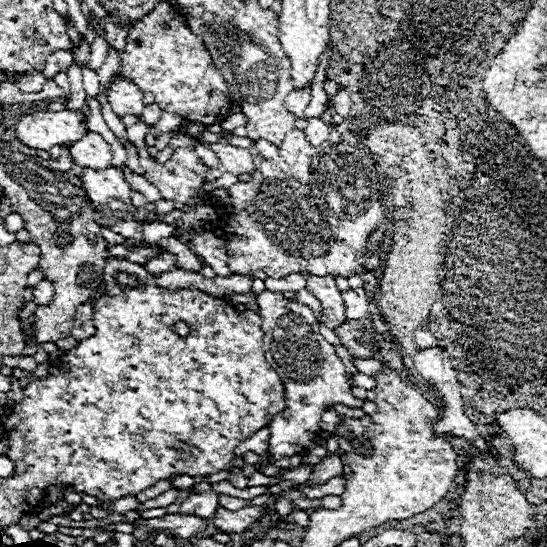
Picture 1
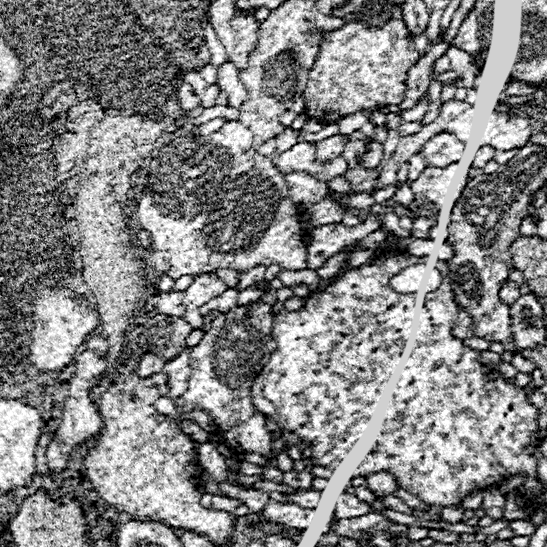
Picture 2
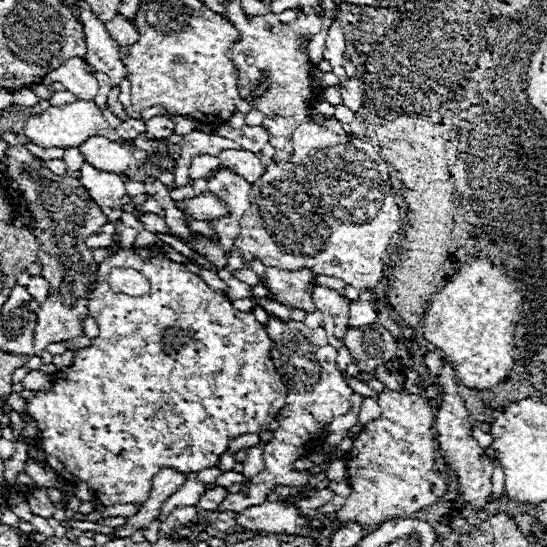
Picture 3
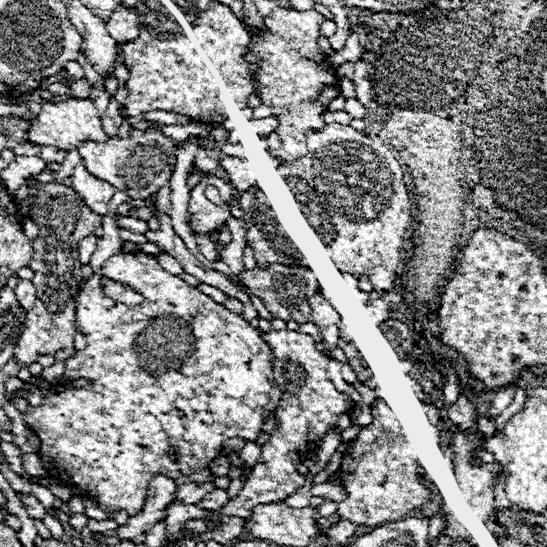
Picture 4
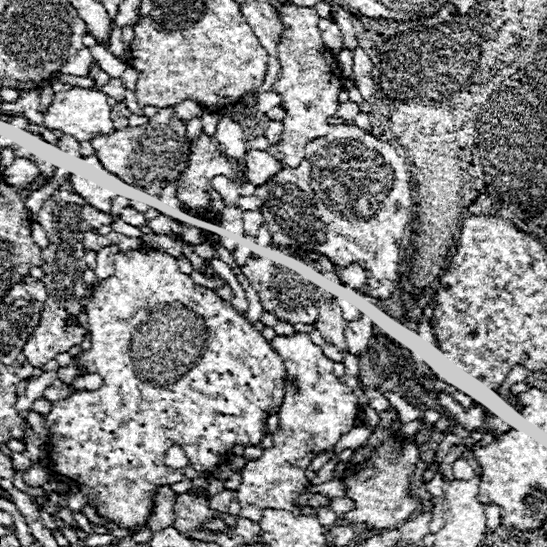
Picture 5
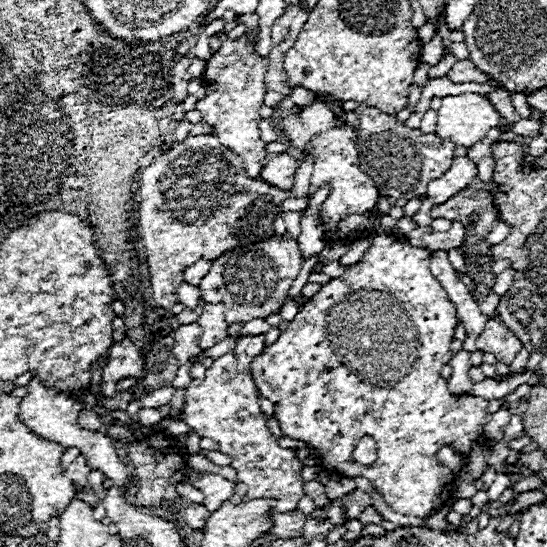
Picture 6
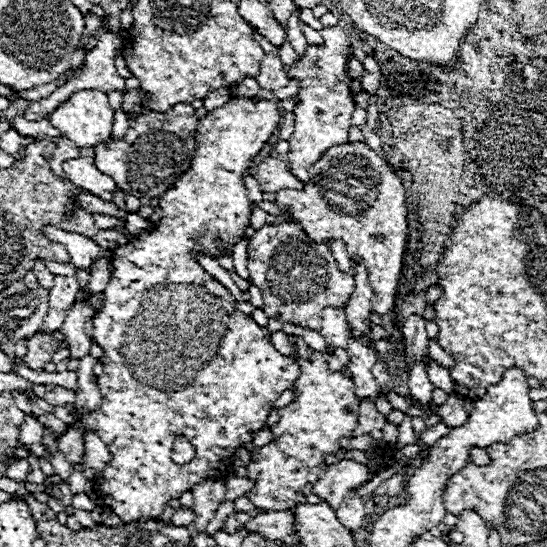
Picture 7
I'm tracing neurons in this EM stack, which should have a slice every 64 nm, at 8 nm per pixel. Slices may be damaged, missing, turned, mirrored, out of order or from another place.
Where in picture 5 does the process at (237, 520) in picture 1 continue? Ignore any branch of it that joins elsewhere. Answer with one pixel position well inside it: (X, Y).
(302, 538)

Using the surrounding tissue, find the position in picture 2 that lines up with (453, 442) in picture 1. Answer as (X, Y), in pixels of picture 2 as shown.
(83, 439)

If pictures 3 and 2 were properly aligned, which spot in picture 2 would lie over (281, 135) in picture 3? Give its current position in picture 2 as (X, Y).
(256, 132)

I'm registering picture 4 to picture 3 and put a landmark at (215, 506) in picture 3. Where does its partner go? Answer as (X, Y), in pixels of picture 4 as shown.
(210, 509)

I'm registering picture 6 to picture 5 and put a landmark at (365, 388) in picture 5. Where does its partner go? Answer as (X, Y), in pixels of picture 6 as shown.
(177, 381)

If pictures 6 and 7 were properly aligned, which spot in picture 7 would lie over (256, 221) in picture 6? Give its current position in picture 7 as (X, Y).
(290, 221)

